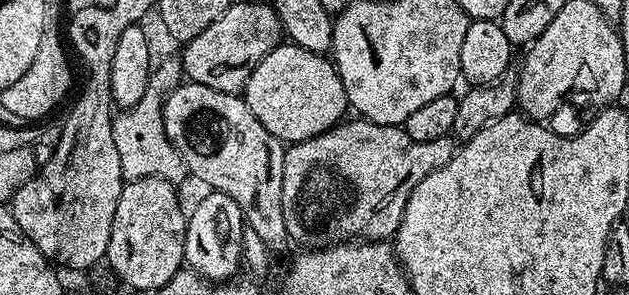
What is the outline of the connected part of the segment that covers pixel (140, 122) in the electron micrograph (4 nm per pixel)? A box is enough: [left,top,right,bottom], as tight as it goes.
[112,55,189,184]

